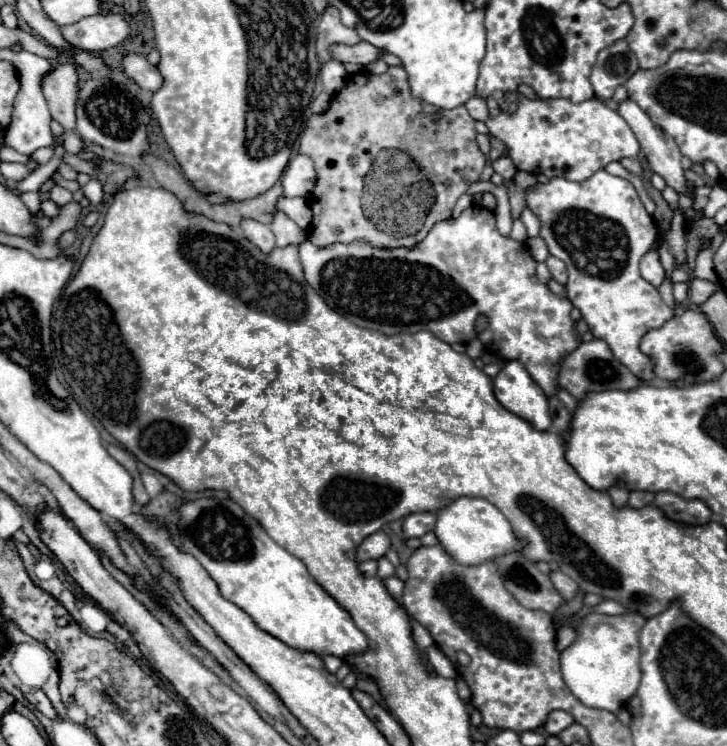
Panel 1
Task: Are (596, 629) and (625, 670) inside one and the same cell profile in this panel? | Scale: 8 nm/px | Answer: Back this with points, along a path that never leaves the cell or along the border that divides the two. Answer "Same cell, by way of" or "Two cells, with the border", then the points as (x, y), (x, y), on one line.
Same cell, by way of (612, 650)

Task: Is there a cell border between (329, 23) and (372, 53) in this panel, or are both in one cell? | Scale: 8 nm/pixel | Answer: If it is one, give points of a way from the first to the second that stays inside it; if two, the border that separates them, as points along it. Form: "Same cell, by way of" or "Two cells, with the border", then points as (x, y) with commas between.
Two cells, with the border (333, 59), (331, 48), (334, 45), (354, 46), (355, 44), (358, 44), (361, 40)

